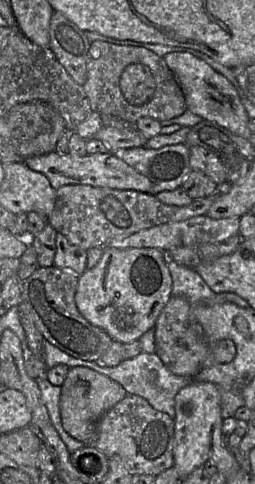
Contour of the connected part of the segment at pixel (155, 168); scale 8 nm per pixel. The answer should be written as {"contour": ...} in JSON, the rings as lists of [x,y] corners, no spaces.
{"contour":[[[185,143],[167,145],[159,149],[134,147],[109,150],[106,153],[84,156],[53,151],[29,157],[24,164],[31,170],[45,175],[54,190],[64,185],[90,185],[99,188],[135,190],[154,196],[159,192],[173,191],[180,187],[192,170],[189,165],[189,147]]]}

